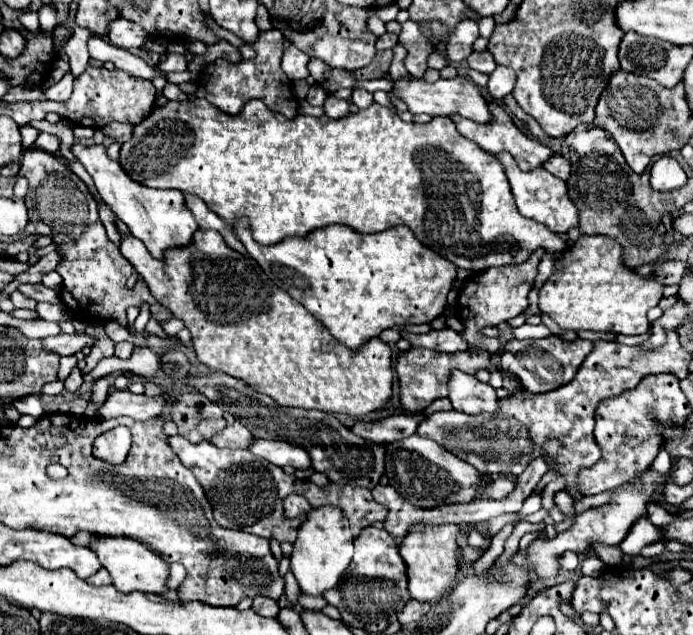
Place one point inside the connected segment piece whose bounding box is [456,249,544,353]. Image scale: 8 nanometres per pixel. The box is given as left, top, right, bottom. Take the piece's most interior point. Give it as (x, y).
(489, 297)

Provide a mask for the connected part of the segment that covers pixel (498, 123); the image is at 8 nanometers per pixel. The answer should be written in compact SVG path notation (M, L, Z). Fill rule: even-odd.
M490 103L490 111L492 111L492 115L494 115L494 123L490 123L490 125L480 125L480 123L474 123L474 121L464 119L464 117L458 117L458 115L454 115L452 121L456 123L456 129L458 129L464 137L472 139L472 141L474 141L478 147L482 147L484 151L494 153L494 155L498 155L498 153L502 153L502 151L508 151L508 153L518 161L518 165L520 165L524 171L532 171L532 169L542 167L544 161L548 161L548 159L554 155L554 151L552 151L548 145L544 145L544 143L540 143L540 141L530 139L528 135L524 135L524 133L512 123L512 117L504 111L504 107L500 107L500 105L496 105L496 103Z

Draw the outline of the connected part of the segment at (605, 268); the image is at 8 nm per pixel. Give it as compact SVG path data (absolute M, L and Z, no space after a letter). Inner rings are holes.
M581 234L580 239L574 243L574 247L568 253L562 253L560 261L556 263L556 273L540 289L540 301L538 301L538 305L540 305L540 311L542 313L548 313L560 325L560 329L590 329L590 331L612 331L612 333L624 333L624 335L642 335L642 333L646 333L650 329L650 323L648 323L646 313L648 313L648 309L652 309L652 307L658 305L658 301L662 299L662 291L664 291L664 285L658 283L654 279L654 275L644 277L636 269L624 265L622 247L618 247L618 241L614 241L614 239L606 237L606 235L594 235L594 237L590 237L590 235Z

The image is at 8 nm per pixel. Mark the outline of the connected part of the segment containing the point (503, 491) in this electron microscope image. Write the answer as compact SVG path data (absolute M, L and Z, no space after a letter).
M496 477L488 487L488 499L504 499L514 491L514 487L516 485L512 481L508 481L504 477Z

